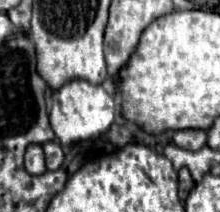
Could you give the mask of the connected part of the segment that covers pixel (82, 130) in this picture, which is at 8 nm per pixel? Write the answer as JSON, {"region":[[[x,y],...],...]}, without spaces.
{"region":[[[73,80],[65,84],[63,88],[51,92],[51,112],[49,112],[51,128],[57,136],[57,140],[63,146],[95,140],[101,138],[115,120],[115,100],[113,96],[97,84],[89,84],[85,80]]]}

